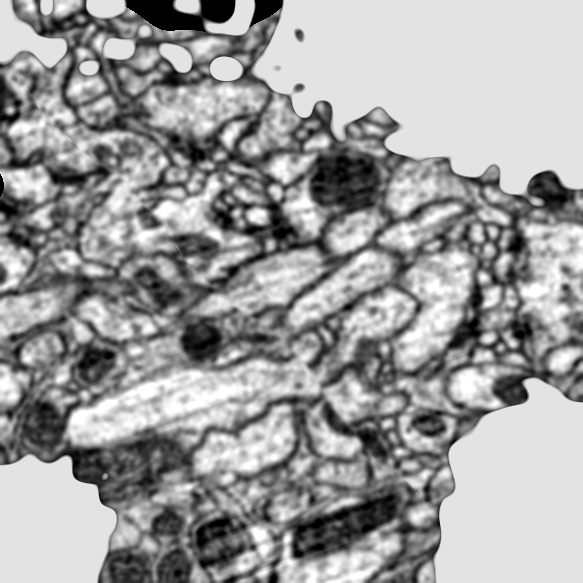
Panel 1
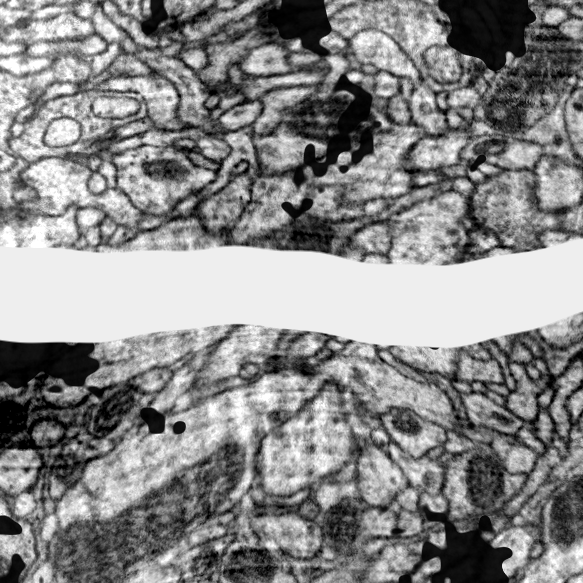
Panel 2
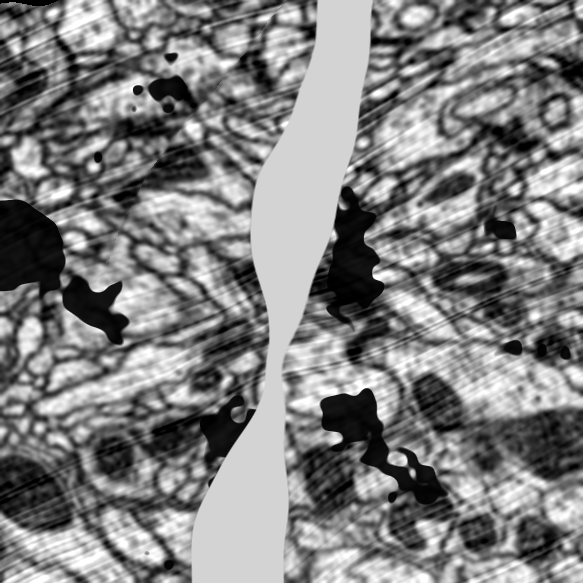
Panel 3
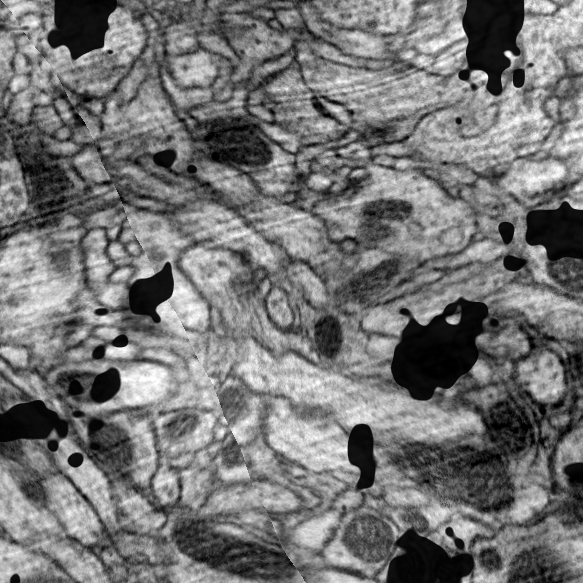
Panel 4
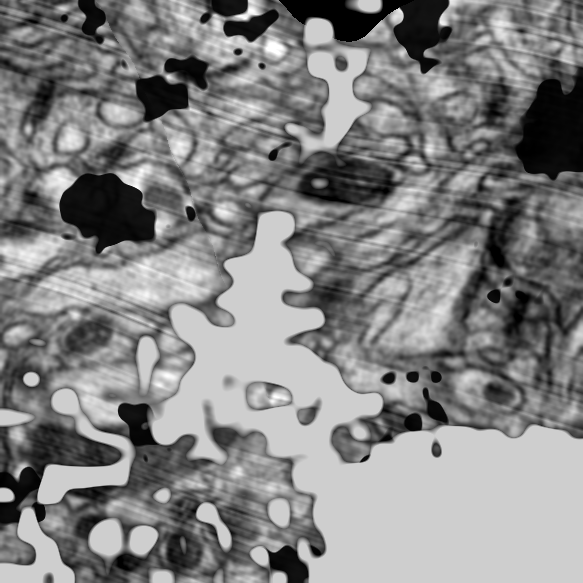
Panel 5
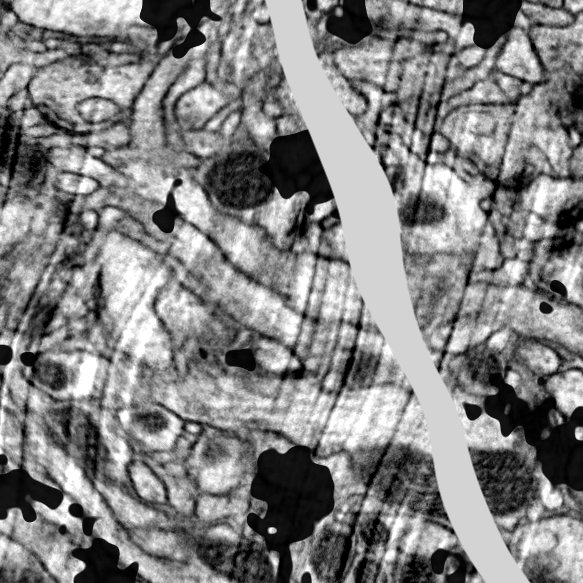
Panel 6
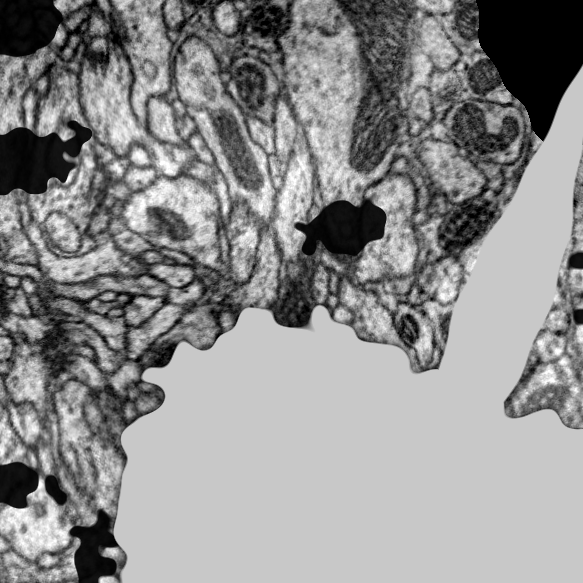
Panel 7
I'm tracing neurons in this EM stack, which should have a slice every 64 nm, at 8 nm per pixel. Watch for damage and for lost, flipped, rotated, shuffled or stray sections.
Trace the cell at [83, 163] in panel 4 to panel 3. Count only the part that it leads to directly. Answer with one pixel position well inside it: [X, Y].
[66, 218]

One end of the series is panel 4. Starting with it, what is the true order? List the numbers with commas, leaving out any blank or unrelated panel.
4, 1, 6, 5, 2, 7, 3

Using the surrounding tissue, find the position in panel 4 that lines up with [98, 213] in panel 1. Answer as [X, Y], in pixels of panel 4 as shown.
[453, 206]

